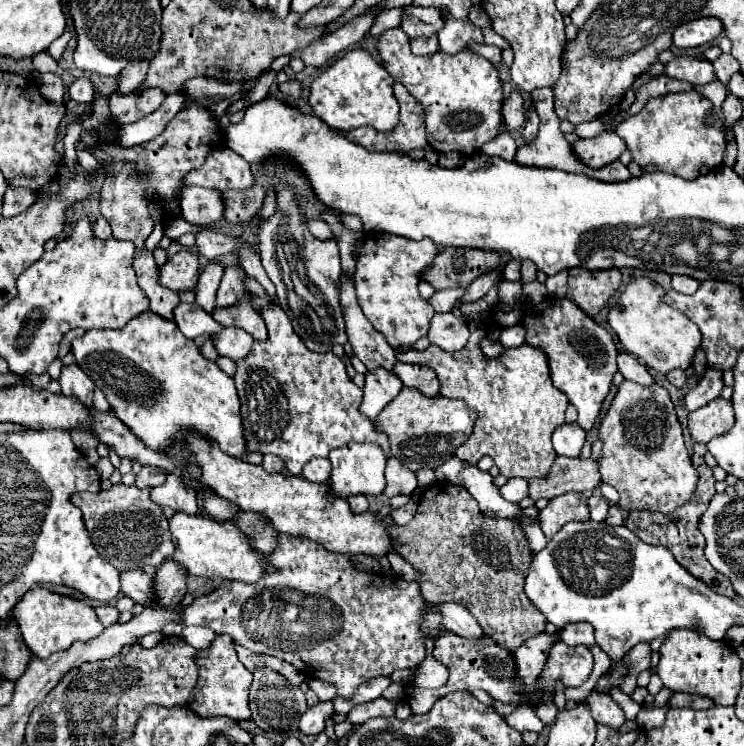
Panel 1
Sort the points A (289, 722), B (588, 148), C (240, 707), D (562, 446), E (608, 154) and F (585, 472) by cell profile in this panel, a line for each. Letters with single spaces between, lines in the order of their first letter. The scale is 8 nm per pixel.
A
B E
C
D
F

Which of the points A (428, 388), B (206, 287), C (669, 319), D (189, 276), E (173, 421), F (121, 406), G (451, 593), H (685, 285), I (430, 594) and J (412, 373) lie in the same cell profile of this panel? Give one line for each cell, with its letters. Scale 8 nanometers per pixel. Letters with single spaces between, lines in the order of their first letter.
A J
B
C
D
E F
G I
H

